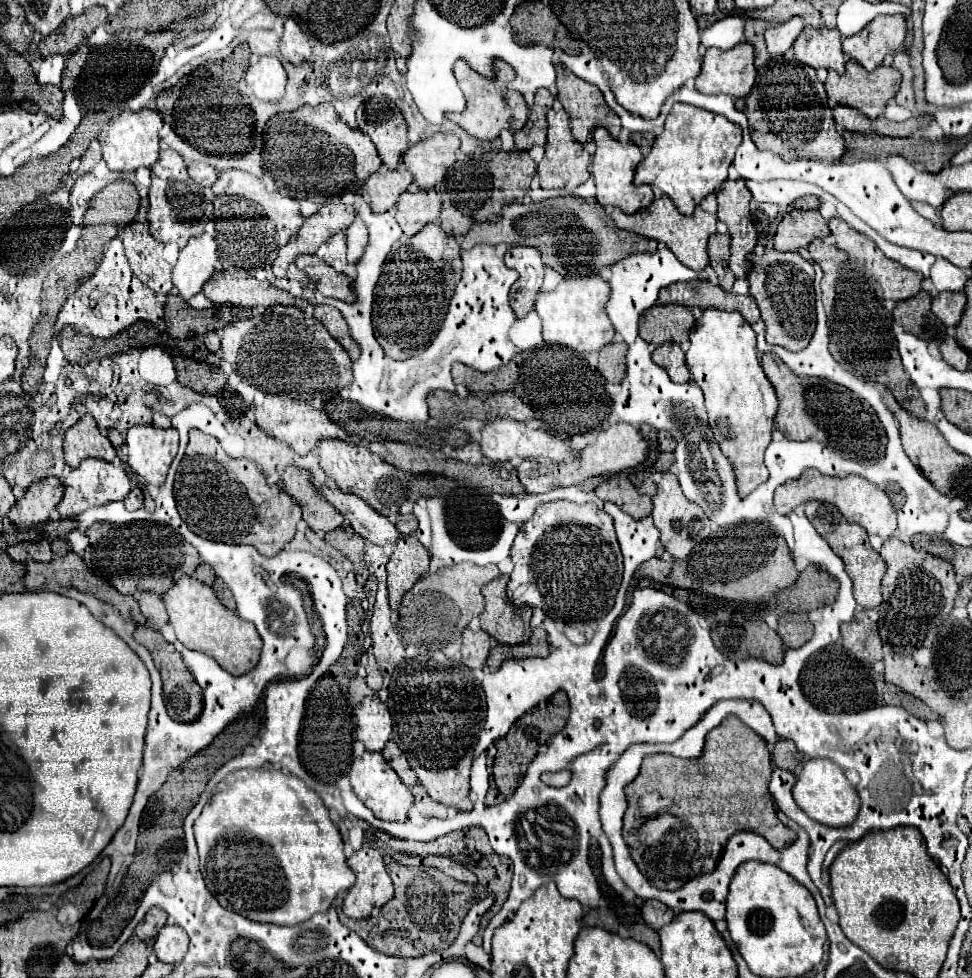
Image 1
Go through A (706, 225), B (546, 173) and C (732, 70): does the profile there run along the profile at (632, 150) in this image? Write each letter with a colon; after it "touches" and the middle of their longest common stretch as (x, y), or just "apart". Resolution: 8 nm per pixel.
A: touches (635, 212)
B: touches (589, 166)
C: apart

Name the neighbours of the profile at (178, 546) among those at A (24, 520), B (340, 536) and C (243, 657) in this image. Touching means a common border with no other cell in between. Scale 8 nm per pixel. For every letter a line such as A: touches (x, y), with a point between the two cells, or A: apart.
A: apart
B: apart
C: touches (176, 582)

